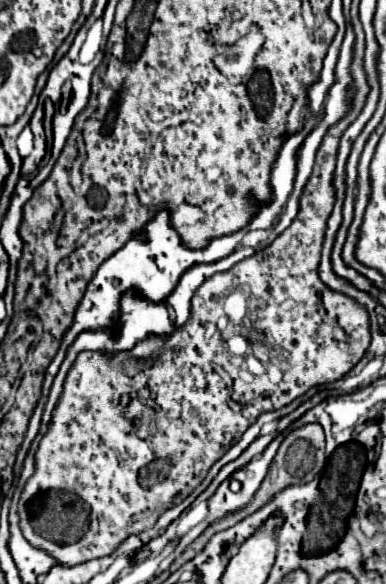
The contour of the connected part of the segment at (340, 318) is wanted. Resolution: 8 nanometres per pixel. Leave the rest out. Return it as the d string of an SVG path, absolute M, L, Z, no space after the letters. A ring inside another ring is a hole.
M362 75L362 79L354 79L350 111L338 123L328 127L318 147L316 163L302 191L300 211L292 221L292 225L284 233L280 233L262 253L256 253L254 257L236 263L230 271L206 279L206 283L202 283L195 292L190 307L192 315L182 327L174 329L174 333L170 335L148 335L144 341L136 343L130 351L118 351L112 355L104 355L98 351L82 351L76 357L64 381L64 391L52 413L48 431L38 445L34 457L36 459L34 473L26 481L18 501L18 509L26 507L26 513L32 513L32 527L30 527L30 515L20 513L20 531L30 541L30 545L52 555L56 563L60 563L62 567L76 567L90 559L112 555L116 547L130 535L138 535L140 531L154 527L154 523L166 509L182 503L186 497L170 497L170 495L180 495L180 491L194 491L202 483L212 465L232 445L240 441L244 431L258 419L258 415L286 407L296 397L304 395L308 389L316 385L334 383L342 379L364 357L370 345L368 313L360 303L354 303L352 299L330 291L318 279L318 251L322 249L326 219L334 207L334 187L330 187L330 179L334 173L334 163L336 163L334 155L338 151L338 141L344 129L362 111L366 95L368 95L368 83L366 75ZM234 289L246 289L248 295L252 297L252 307L260 307L262 311L282 311L282 315L262 315L262 321L256 323L256 331L272 335L272 341L282 349L282 353L286 353L284 379L278 385L274 385L268 377L258 377L252 383L252 387L242 384L239 371L230 364L220 345L220 332L217 328L218 311L222 311L224 297ZM122 393L134 393L132 403L128 407L120 405ZM152 407L162 407L166 411L166 415L156 421L158 433L150 435L148 439L138 439L130 435L134 427L132 421L140 421L142 411L148 409L150 413ZM122 413L126 413L130 423L122 419ZM60 505L72 507L72 523L62 523L64 515L60 515ZM34 527L40 529L40 535L34 531ZM48 539L70 543L70 547L58 547L58 543L50 543Z

